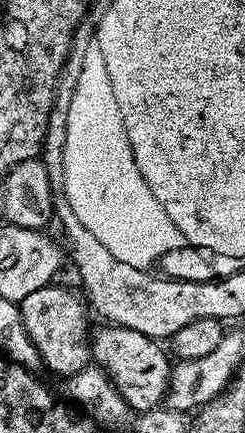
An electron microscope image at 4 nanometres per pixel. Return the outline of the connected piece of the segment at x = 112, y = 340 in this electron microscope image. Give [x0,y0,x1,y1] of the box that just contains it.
[89,324,171,413]

